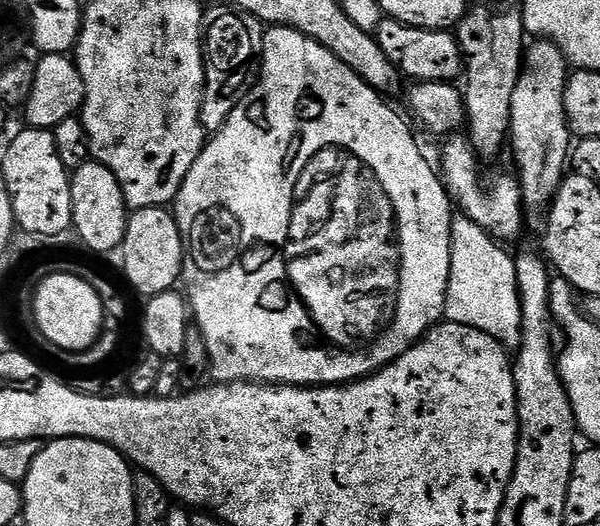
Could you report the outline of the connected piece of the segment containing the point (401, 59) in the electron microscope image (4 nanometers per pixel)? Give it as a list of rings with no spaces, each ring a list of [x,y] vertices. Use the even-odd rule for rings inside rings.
[[[384,17],[374,30],[374,36],[379,41],[381,52],[389,56],[389,60],[404,79],[411,78],[415,82],[449,82],[454,83],[455,77],[465,70],[463,50],[459,39],[447,30],[422,30],[395,18]]]

